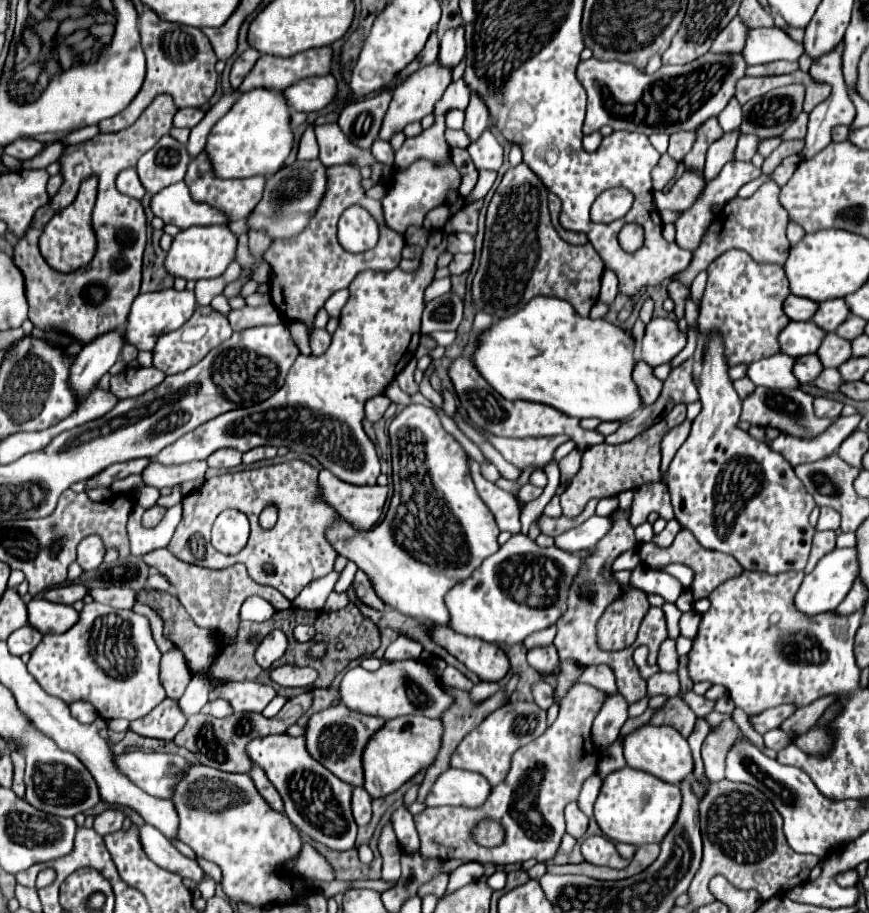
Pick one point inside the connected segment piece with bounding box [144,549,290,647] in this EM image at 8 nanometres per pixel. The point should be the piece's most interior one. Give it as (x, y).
(213, 598)

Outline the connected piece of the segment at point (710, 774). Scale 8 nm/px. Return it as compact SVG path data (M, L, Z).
M732 721L732 729L724 727L716 733L710 733L702 743L702 761L704 761L704 775L710 783L724 779L724 757L726 751L734 745L736 737L740 735L736 723Z

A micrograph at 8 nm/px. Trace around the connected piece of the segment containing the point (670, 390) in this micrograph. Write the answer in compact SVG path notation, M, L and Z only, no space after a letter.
M688 359L682 365L674 367L672 373L668 375L668 379L664 381L664 389L662 389L660 397L652 405L642 407L642 411L638 411L638 415L632 415L630 419L626 419L626 423L622 423L616 433L606 437L606 443L610 443L610 445L626 443L626 441L634 439L636 435L640 435L642 431L646 431L648 427L652 427L654 423L658 423L664 415L670 413L670 409L674 405L678 405L678 403L688 405L688 403L698 401L698 389L694 383L692 365L694 365L694 361Z

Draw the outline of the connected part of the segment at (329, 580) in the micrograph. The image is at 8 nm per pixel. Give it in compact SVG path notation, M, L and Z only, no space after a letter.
M332 571L326 577L314 579L310 585L306 585L302 589L302 593L292 601L292 605L298 607L298 609L324 609L324 603L328 599L328 595L334 591L338 575L340 573Z

